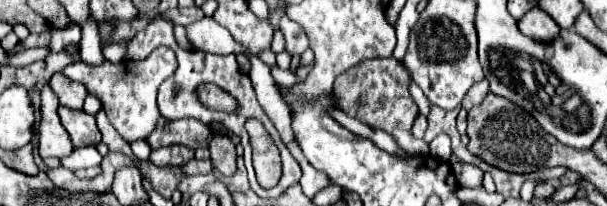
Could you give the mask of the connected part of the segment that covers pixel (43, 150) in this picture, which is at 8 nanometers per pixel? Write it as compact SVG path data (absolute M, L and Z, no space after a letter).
M46 83L42 87L42 107L40 107L42 123L40 123L40 137L38 137L38 149L44 159L48 159L48 157L62 159L62 157L70 155L70 151L72 151L70 137L68 137L66 129L62 127L60 117L56 113L58 107L60 107L60 103L58 103L50 83Z

